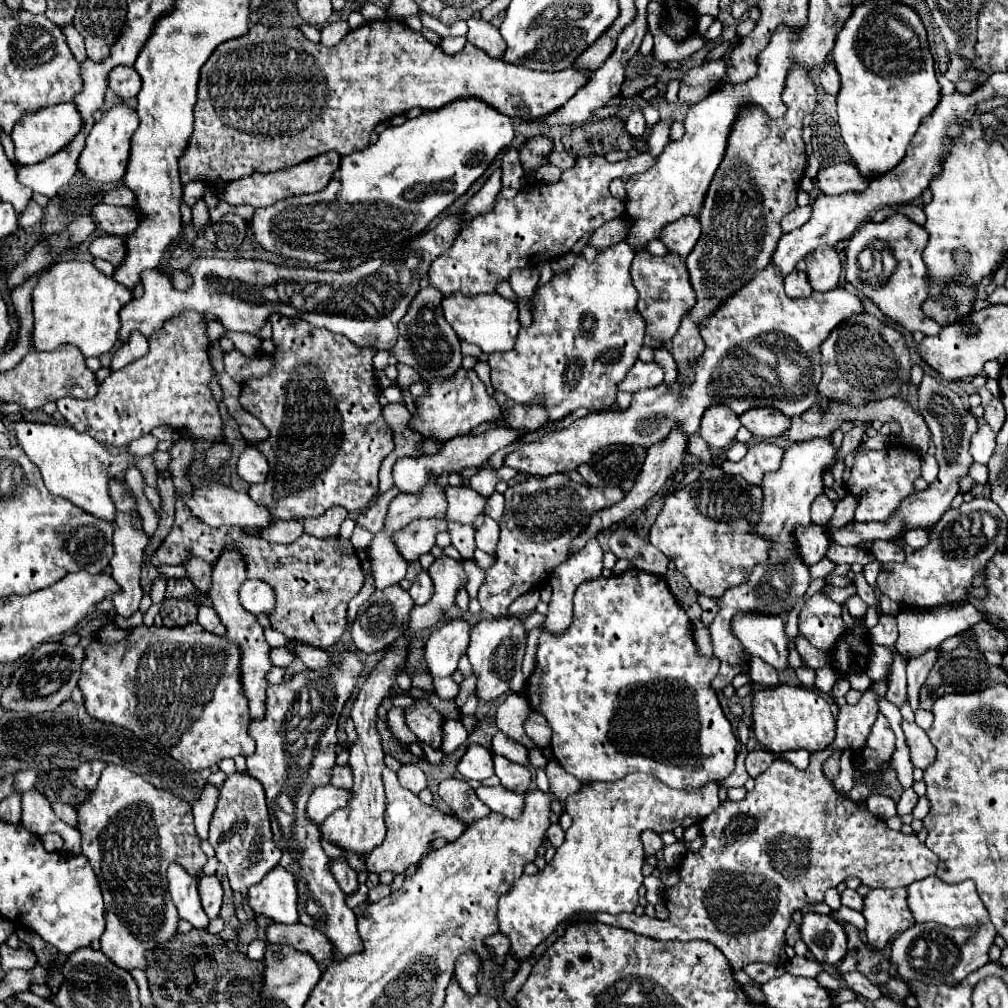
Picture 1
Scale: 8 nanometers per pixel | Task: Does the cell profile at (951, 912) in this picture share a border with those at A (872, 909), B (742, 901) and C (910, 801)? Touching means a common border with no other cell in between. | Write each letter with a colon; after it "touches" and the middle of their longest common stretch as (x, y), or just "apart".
A: touches (909, 908)
B: touches (920, 879)
C: apart

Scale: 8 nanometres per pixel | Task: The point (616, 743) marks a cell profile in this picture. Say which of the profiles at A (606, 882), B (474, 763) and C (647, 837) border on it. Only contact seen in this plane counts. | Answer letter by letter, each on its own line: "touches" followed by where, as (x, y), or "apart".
A: touches (656, 778)
B: apart
C: apart

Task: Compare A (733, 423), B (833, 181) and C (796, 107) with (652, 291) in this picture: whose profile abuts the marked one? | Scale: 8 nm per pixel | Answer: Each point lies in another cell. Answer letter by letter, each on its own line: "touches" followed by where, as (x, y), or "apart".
A: apart
B: apart
C: touches (695, 302)

